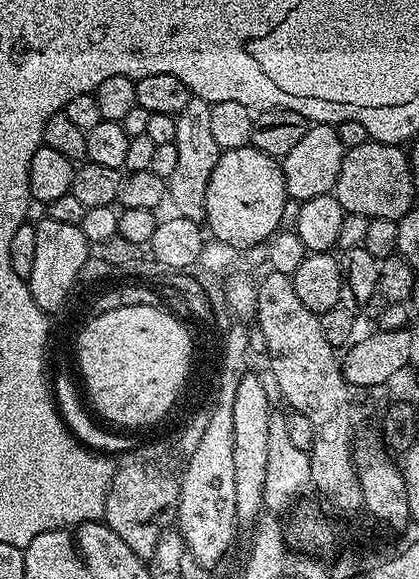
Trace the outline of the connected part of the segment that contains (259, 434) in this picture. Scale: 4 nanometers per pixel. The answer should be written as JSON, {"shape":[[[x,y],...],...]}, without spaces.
{"shape":[[[254,374],[241,378],[237,395],[233,398],[233,475],[237,493],[236,521],[240,525],[254,525],[264,511],[265,470],[268,469],[268,427],[273,409],[271,396],[263,380]]]}

